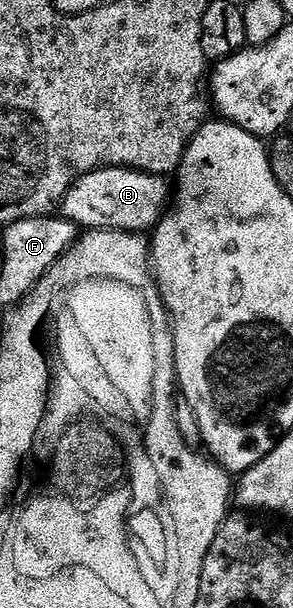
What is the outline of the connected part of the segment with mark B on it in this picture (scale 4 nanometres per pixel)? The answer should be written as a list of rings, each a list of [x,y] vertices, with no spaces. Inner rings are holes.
[[[100,167],[75,179],[60,204],[61,218],[78,229],[146,233],[162,222],[172,199],[172,187],[161,175],[148,175],[131,167]]]

